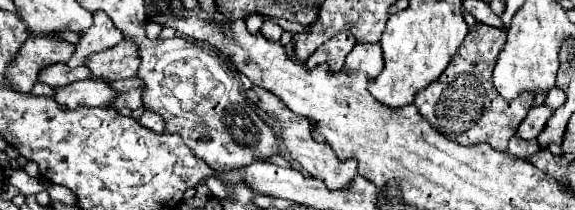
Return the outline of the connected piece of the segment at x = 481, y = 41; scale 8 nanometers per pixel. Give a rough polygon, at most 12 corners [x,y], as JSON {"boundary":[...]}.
{"boundary":[[477,24],[443,78],[415,94],[421,116],[463,146],[499,152],[535,94],[499,98],[505,30]]}

